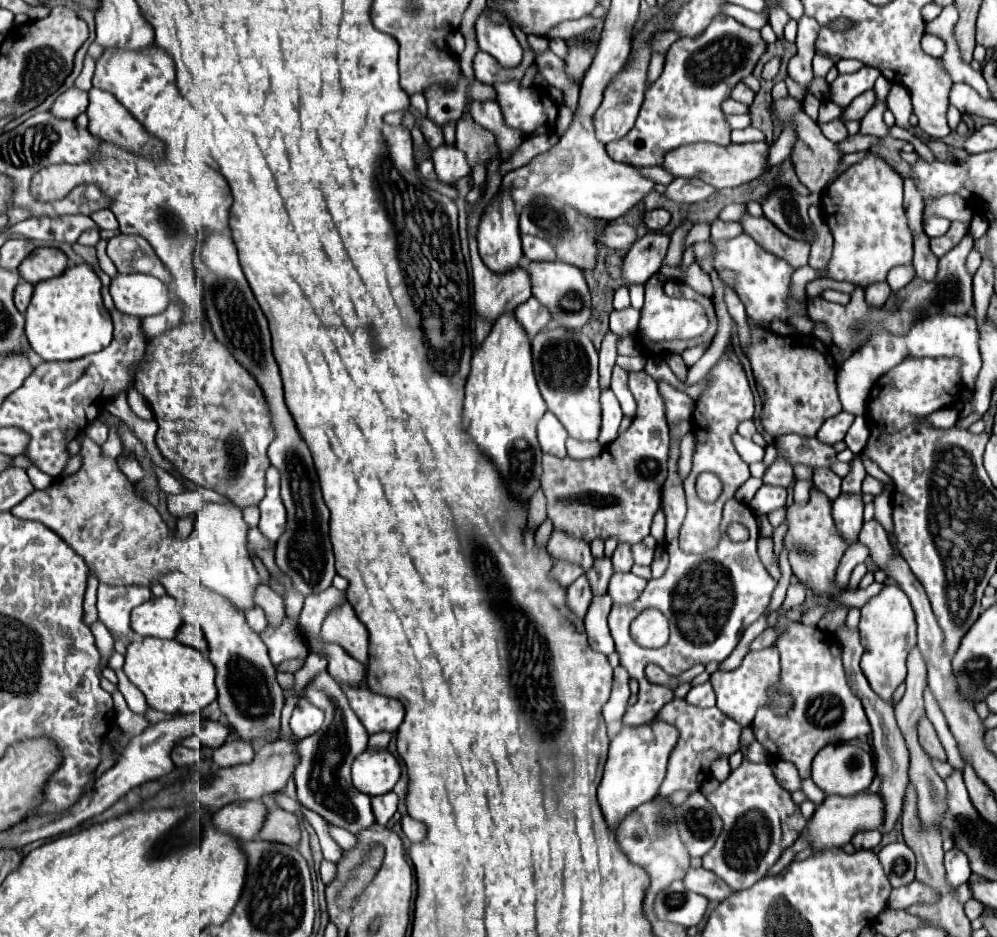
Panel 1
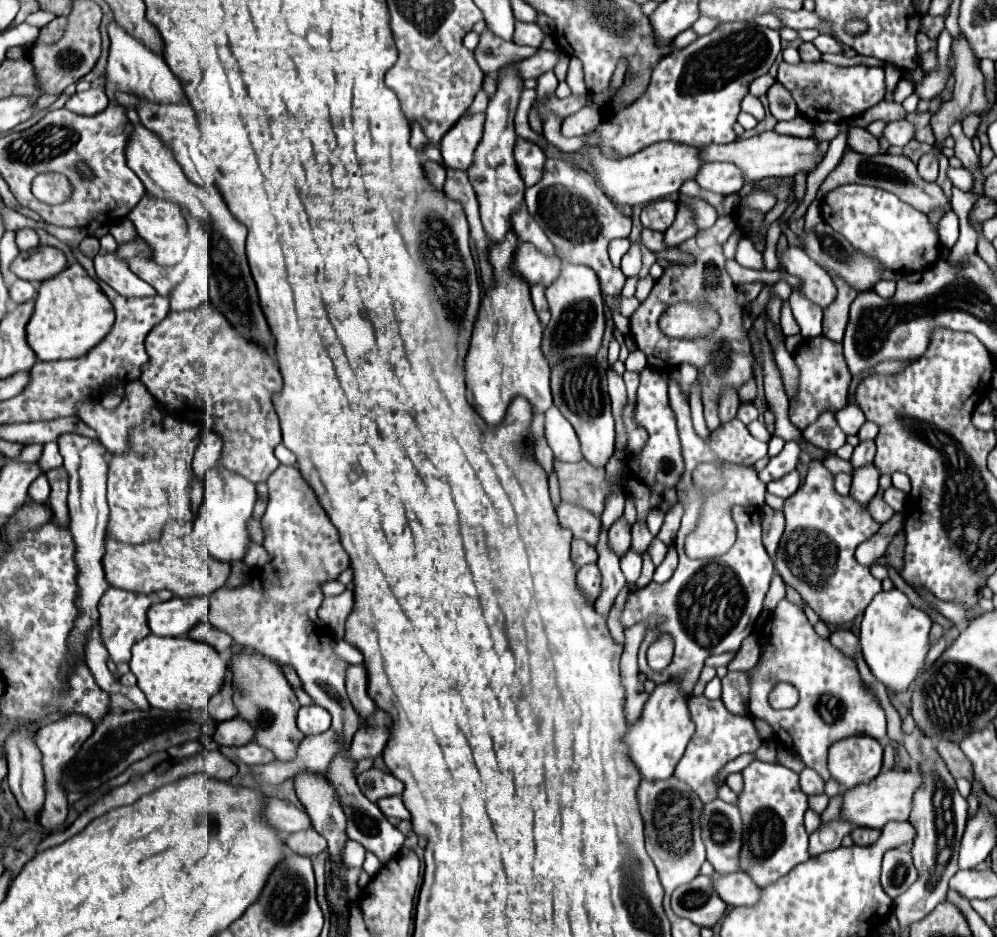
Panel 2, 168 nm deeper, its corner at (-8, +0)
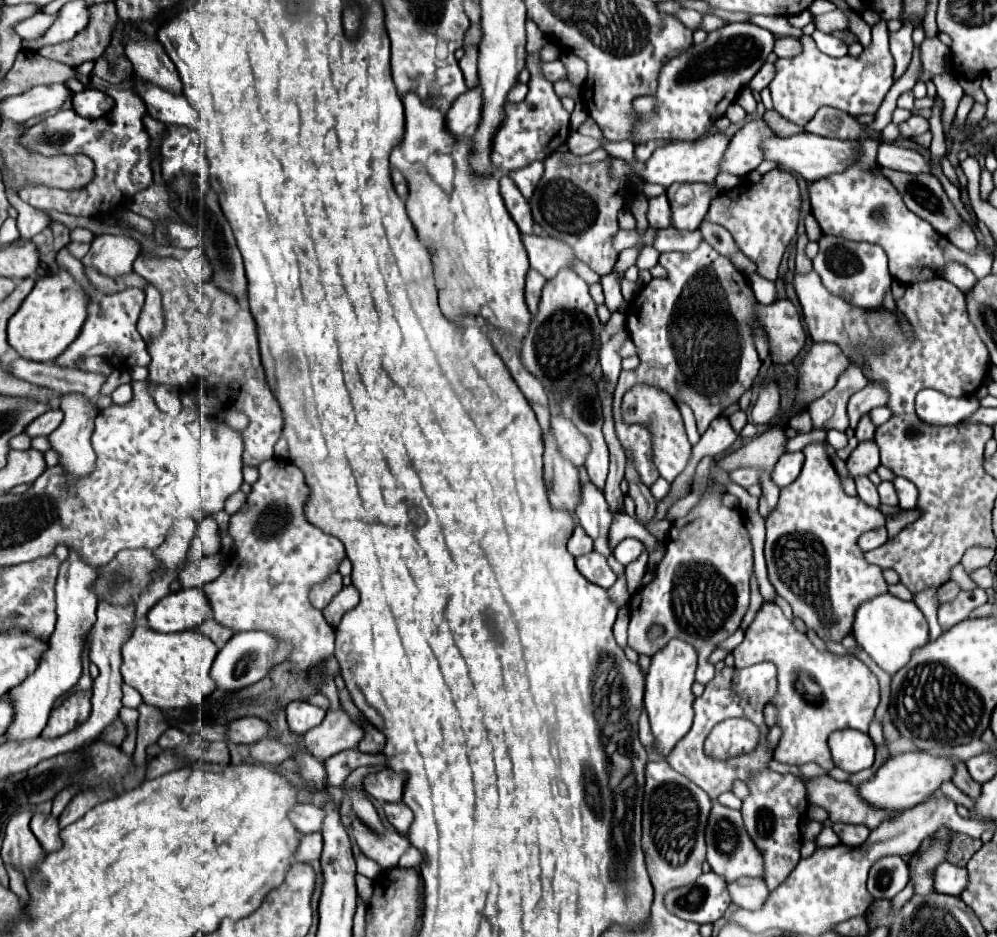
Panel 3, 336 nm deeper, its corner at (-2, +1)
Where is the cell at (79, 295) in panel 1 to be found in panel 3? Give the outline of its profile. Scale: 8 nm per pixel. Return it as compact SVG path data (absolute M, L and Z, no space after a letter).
M66 271L54 275L44 275L36 279L34 291L20 305L16 315L8 321L8 343L22 357L30 361L54 361L60 357L66 347L80 335L80 329L86 321L86 301L82 287Z

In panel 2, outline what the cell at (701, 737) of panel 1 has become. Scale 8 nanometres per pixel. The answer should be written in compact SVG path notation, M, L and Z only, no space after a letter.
M690 696L688 698L688 708L690 708L690 716L692 722L696 724L696 732L692 736L692 740L688 742L688 748L684 752L684 756L680 758L674 776L682 782L686 782L698 796L702 802L712 802L716 798L716 790L718 784L714 782L718 770L738 758L744 752L754 752L762 740L756 734L756 728L752 724L752 716L734 716L730 714L722 700L708 700L706 696Z

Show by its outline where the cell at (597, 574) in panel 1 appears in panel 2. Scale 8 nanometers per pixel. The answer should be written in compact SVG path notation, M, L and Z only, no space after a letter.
M618 518L616 524L608 530L608 544L614 548L618 558L630 550L630 526L624 522L624 518Z

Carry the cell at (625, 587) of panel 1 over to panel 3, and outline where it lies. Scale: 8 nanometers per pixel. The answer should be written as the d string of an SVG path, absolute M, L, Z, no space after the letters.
M624 539L624 541L620 541L620 543L616 545L614 557L616 557L622 565L628 565L628 563L636 561L642 551L644 551L644 545L642 545L638 539Z

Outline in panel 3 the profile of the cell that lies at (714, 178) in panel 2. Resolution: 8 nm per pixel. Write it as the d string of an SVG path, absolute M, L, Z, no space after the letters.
M754 119L744 123L738 133L732 137L732 143L724 155L722 171L730 171L738 177L748 175L754 171L762 161L764 153L760 151L760 143L768 139L768 135L776 135L764 119Z

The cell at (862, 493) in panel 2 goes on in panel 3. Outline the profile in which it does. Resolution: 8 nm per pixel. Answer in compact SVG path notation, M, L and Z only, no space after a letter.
M876 441L858 443L858 447L852 451L846 463L852 477L860 477L860 475L868 475L876 471L876 467L880 465L880 451L876 447Z

